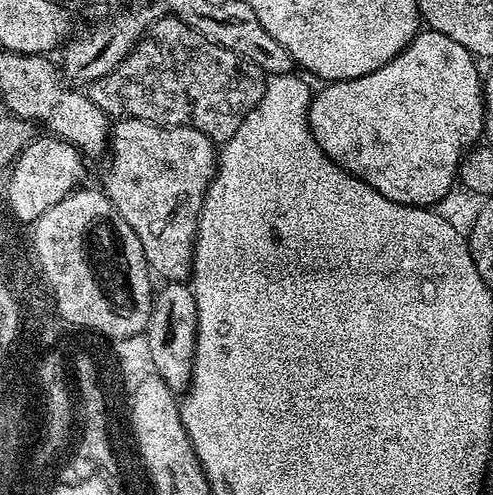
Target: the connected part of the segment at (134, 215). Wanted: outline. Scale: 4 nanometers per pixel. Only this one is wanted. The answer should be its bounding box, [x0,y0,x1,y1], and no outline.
[101,117,216,282]

